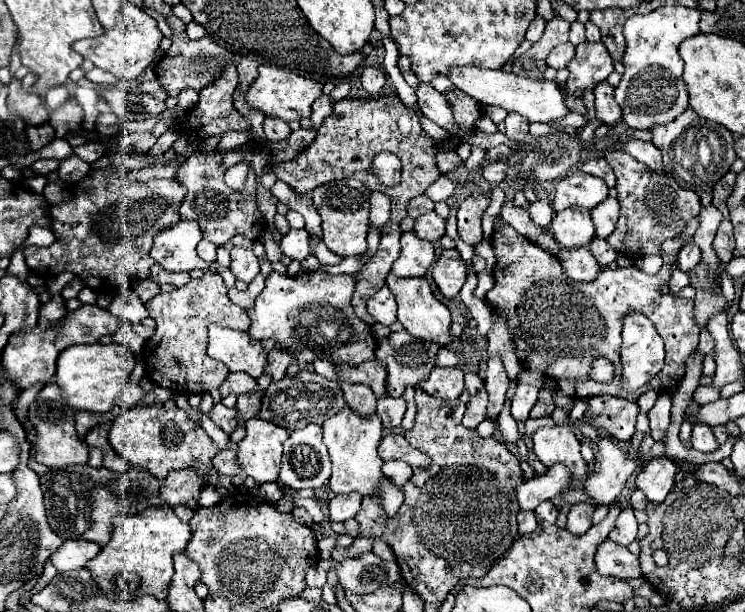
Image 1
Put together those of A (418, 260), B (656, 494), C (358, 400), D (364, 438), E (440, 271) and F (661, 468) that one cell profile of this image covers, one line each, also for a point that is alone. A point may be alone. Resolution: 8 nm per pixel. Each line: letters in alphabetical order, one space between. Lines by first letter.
A
B F
C
D
E

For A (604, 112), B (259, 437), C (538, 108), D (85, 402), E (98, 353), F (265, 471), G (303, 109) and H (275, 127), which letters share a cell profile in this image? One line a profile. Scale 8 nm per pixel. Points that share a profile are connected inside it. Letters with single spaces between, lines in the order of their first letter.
A
B F
C
D E
G
H

